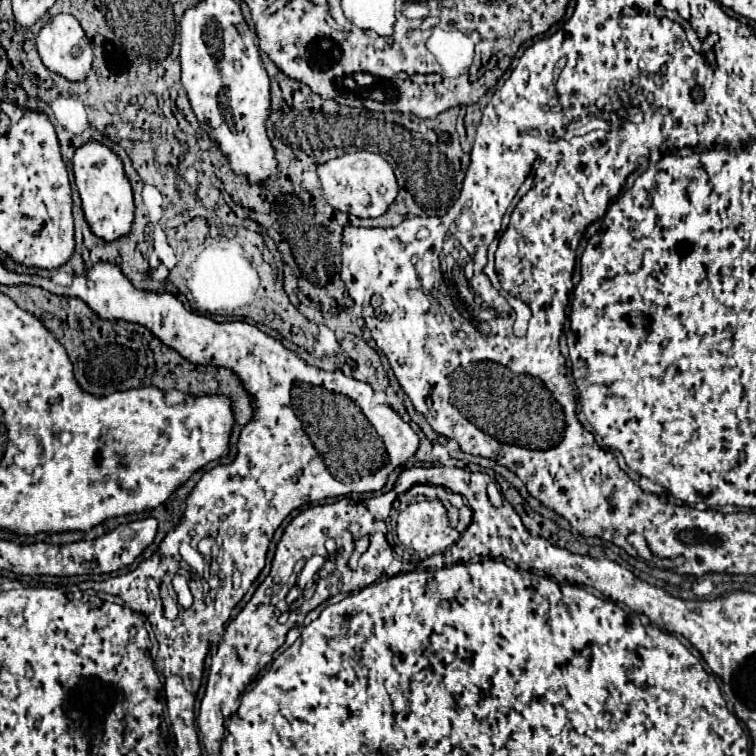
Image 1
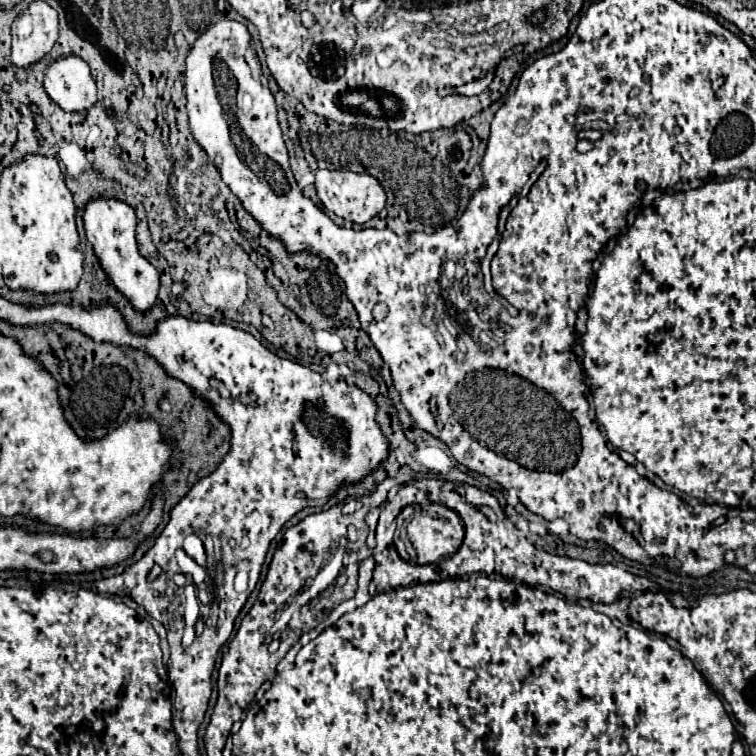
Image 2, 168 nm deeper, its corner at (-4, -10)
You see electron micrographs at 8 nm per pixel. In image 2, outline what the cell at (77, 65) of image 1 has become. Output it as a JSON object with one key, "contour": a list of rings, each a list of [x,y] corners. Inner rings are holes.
{"contour":[[[80,55],[54,59],[44,73],[44,89],[64,111],[86,113],[96,103],[96,81]]]}

